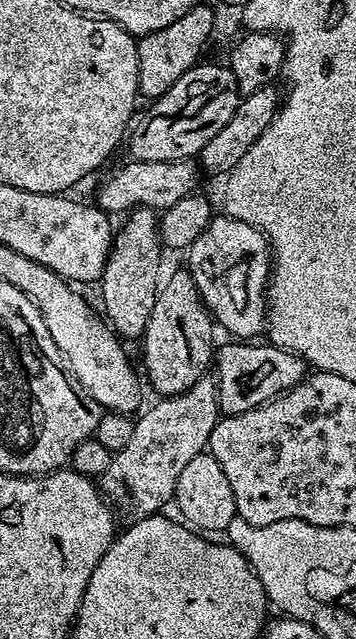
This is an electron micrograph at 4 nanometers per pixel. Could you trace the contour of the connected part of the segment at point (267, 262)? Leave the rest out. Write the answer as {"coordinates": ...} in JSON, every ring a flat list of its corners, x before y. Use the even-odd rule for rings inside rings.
{"coordinates":[[224,214,214,215,213,221,191,242,187,249,189,264,187,270,195,282,201,295,201,301,209,309,210,316,218,325,221,324,230,332,233,338,257,338,266,327,265,314,267,311,267,289,271,271,271,245,262,232,242,220,236,220]]}

